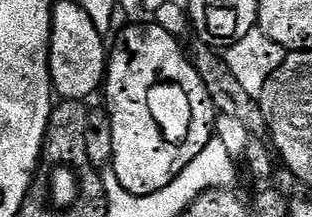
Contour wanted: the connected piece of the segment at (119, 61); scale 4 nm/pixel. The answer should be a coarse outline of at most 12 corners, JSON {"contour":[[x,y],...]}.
{"contour":[[155,23],[109,51],[111,163],[163,190],[213,138],[194,62]]}

